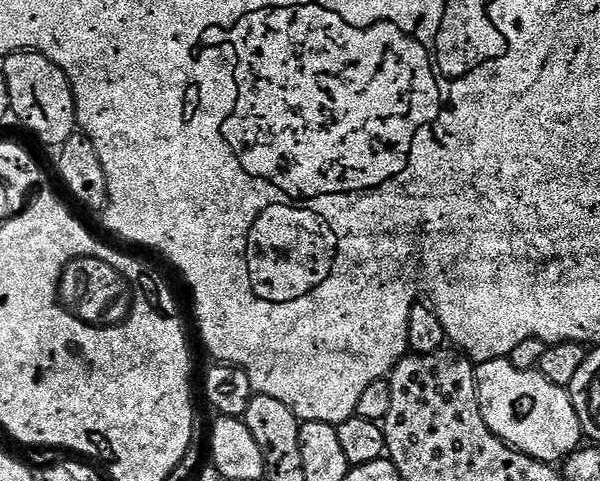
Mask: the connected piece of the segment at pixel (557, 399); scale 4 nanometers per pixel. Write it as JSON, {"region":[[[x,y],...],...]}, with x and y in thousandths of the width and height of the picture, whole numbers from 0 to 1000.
{"region":[[[850,746],[800,751],[792,759],[795,821],[802,863],[843,925],[897,958],[937,963],[967,931],[972,890],[952,836],[950,815],[928,796],[915,796],[897,767],[868,771]]]}

